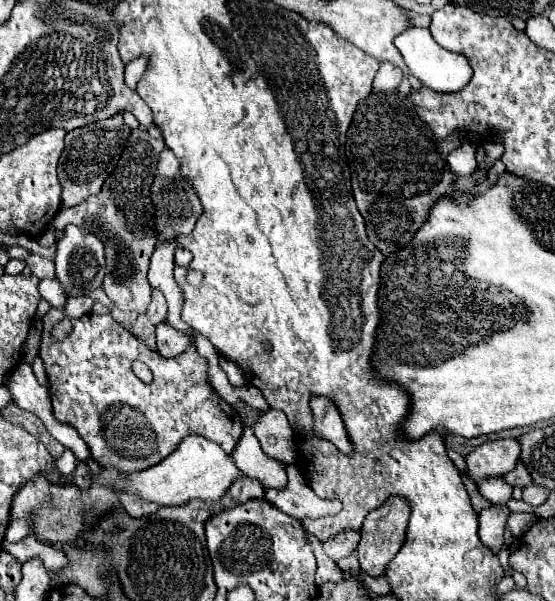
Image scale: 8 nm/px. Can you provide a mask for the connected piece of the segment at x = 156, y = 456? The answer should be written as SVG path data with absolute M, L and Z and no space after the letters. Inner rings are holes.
M50 307L42 317L40 359L50 377L48 391L54 417L80 433L92 457L102 467L114 467L120 475L148 469L176 451L180 441L188 435L202 435L224 449L236 447L244 423L236 409L208 383L208 361L196 351L194 341L184 353L164 359L110 315L90 313L72 319L74 329L68 339L54 343L50 339L50 329L64 317L64 309L56 307ZM136 359L152 369L154 381L150 385L134 375L132 363Z

